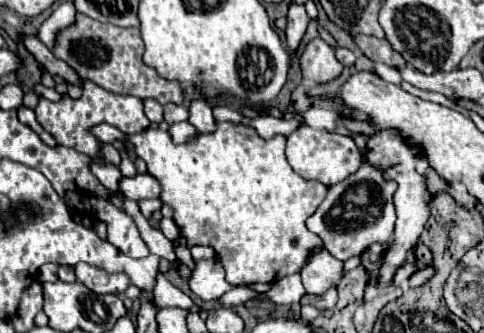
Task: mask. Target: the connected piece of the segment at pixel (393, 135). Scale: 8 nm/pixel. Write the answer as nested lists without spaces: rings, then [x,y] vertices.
[[[393,129],[377,131],[373,137],[367,139],[367,161],[381,167],[385,171],[385,179],[395,179],[399,183],[399,189],[395,193],[395,209],[397,209],[397,223],[395,223],[395,235],[389,243],[389,249],[383,255],[383,263],[379,267],[379,279],[373,283],[377,291],[383,291],[393,285],[395,271],[407,261],[409,251],[419,243],[419,235],[429,219],[429,201],[431,195],[425,187],[425,177],[417,173],[417,163],[423,161],[417,147],[409,147],[401,135]]]

